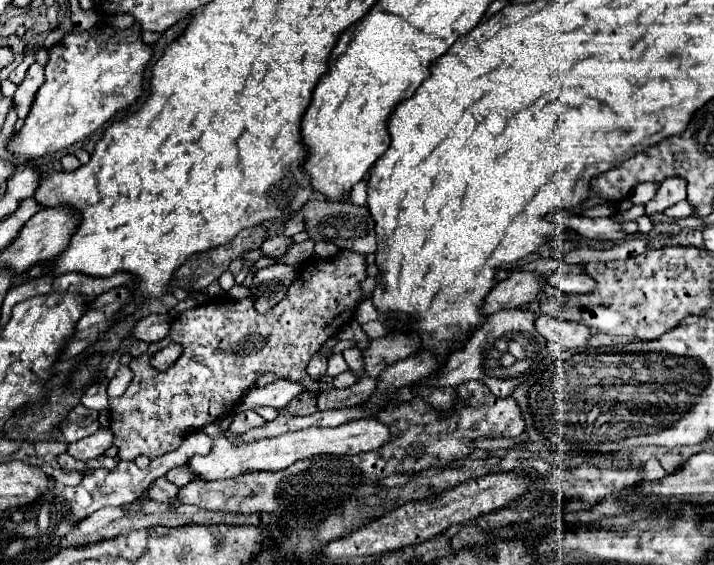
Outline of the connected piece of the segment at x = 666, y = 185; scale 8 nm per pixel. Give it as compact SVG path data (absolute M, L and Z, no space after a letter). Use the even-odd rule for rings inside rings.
M668 178L660 184L656 196L646 204L646 216L650 218L654 214L660 214L680 200L686 200L684 178Z

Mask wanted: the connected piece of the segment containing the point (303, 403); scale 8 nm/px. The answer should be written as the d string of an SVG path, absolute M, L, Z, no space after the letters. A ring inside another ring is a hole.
M302 392L285 407L294 416L307 416L317 411L316 397L309 392Z

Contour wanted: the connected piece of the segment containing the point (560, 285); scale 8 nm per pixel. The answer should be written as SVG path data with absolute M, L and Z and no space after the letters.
M556 270L554 274L550 274L548 282L556 286L562 294L588 294L594 290L594 284L596 284L586 274L572 274L564 270Z

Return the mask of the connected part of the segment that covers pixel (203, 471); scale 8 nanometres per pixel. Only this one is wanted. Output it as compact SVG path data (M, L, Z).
M364 418L364 420L356 420L356 422L348 422L348 424L340 424L336 428L304 428L298 432L286 432L280 434L276 438L266 438L266 440L258 440L258 442L250 442L250 444L242 444L238 448L234 448L224 436L222 436L222 428L218 428L216 424L204 426L204 432L208 436L214 438L214 448L208 456L194 456L188 466L204 480L222 480L222 478L236 478L244 472L256 472L256 470L268 470L268 472L278 472L288 468L290 464L294 464L296 460L306 460L312 456L320 456L320 454L336 454L336 456L344 456L344 454L360 454L360 452L368 452L368 450L376 450L380 448L384 442L390 440L390 428L384 426L384 422L380 422L378 418Z

